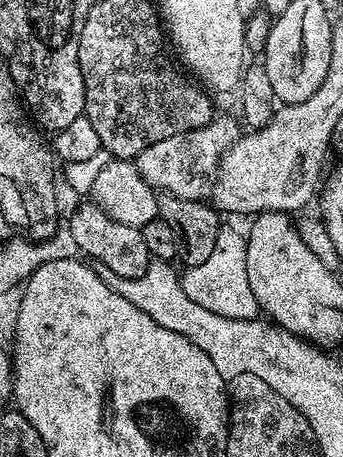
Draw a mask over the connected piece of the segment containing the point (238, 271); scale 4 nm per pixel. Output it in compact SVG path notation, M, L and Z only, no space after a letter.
M223 230L219 234L218 231L205 261L196 266L186 267L181 277L189 300L201 304L201 308L209 308L209 312L217 312L217 316L229 316L229 320L249 320L260 317L257 296L253 296L253 288L249 284L247 240L242 233Z

